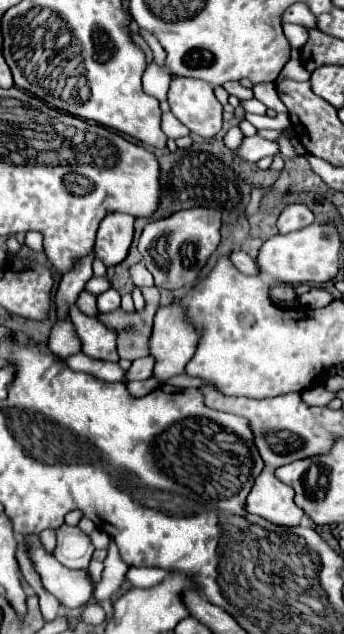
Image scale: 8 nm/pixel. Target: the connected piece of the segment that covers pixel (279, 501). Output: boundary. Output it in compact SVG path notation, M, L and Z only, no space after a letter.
M267 469L255 479L255 485L247 497L247 511L287 527L295 527L303 519L303 511L293 501L291 487L281 483L273 471Z

